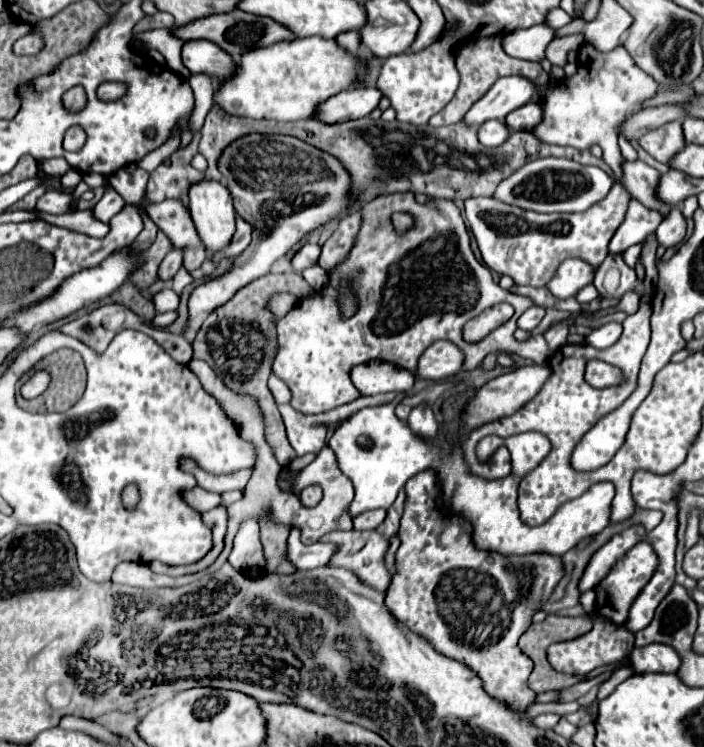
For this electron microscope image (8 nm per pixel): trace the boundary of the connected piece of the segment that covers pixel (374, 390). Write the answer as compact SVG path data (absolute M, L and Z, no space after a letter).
M368 361L352 367L352 383L364 395L408 391L414 387L414 373L384 361Z

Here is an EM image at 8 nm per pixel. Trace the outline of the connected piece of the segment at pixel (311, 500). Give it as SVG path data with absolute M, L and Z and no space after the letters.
M310 485L310 487L306 487L306 489L300 491L300 501L302 501L302 505L306 505L306 507L318 505L320 499L322 499L322 489L320 489L318 485Z

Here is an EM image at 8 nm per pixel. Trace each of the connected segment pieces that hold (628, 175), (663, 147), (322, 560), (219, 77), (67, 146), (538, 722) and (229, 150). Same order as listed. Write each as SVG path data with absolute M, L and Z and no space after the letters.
M636 159L636 161L624 161L622 185L640 203L648 205L650 209L658 209L658 211L666 213L664 205L660 205L660 201L654 197L654 189L656 189L658 179L660 179L660 173L654 167L646 165L644 161L640 161L640 159Z
M672 121L668 125L662 125L660 129L654 129L652 133L646 133L644 137L640 137L640 145L660 163L672 161L672 157L676 157L676 153L680 153L680 147L686 143L682 137L682 123L680 121Z
M298 529L290 531L288 537L288 549L286 549L286 559L290 563L294 563L296 569L304 571L304 569L318 569L324 567L328 563L328 559L332 557L334 547L328 543L314 543L314 545L304 545L300 541L300 533Z
M204 39L188 41L182 49L182 61L190 73L208 73L214 81L214 91L238 71L238 61L232 55Z
M80 126L69 128L65 134L63 147L67 151L78 151L86 142L86 133Z
M544 713L544 715L536 715L532 719L532 725L536 725L538 729L552 729L558 721L560 721L558 713Z
M250 133L238 137L220 155L218 171L232 193L236 213L252 225L254 233L252 243L236 257L234 267L226 275L194 289L188 301L190 319L224 305L238 289L266 275L298 239L348 205L344 195L348 191L348 173L340 161L290 135Z

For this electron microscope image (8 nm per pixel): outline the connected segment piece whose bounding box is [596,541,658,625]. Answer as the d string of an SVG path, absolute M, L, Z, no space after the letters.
M646 541L632 547L626 553L626 557L622 557L612 567L608 577L602 579L596 585L596 613L600 613L602 617L606 617L606 619L610 619L610 621L614 621L618 625L624 625L628 621L628 609L632 607L632 601L640 595L644 585L652 579L652 573L656 569L656 565L658 565L658 555L654 553L654 549Z

